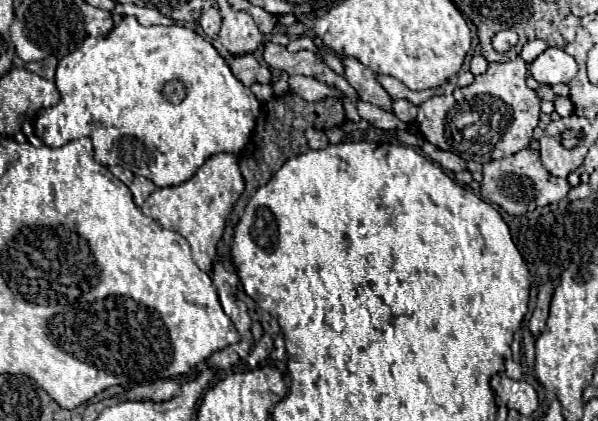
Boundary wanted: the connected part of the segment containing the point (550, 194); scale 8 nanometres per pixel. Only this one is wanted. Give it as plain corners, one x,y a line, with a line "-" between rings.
532,140
526,148
522,148
512,156
486,162
482,174
484,174
482,190
480,190
482,198
514,216
526,214
528,210
534,210
538,206
548,206
552,202
558,202
570,190
570,184
566,178
556,178
548,170
544,170
540,162
540,152
538,152
538,140

